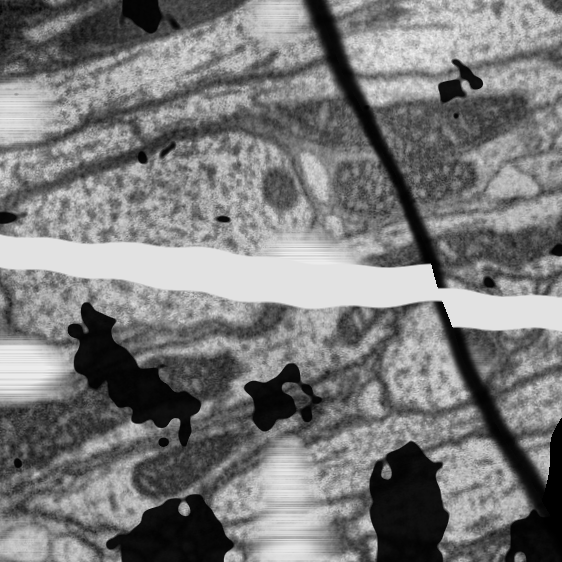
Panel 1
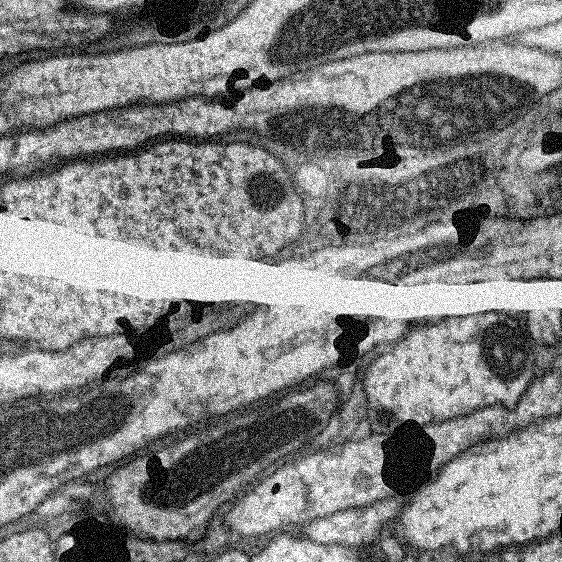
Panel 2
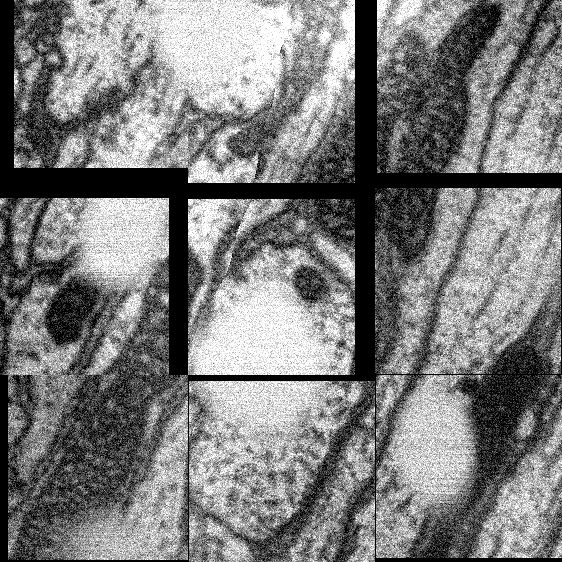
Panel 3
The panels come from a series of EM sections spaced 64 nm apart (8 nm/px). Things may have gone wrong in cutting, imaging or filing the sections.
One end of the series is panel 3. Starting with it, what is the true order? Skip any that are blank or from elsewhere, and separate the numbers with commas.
3, 1, 2

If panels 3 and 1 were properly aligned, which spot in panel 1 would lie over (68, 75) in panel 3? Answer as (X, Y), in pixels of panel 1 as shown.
(366, 533)

